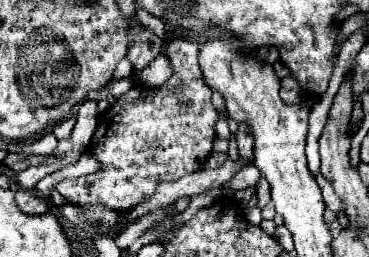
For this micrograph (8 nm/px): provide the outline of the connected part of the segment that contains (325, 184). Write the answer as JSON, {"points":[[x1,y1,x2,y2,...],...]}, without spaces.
{"points":[[318,174,316,182,318,182,318,184,320,184,320,188,322,188,322,196,324,196,326,208,328,208,328,210,334,210,334,212,344,210,344,206,342,206,342,202,340,202,340,198,334,194,334,190,332,190,330,182,328,182,328,180,326,180,322,174]]}

